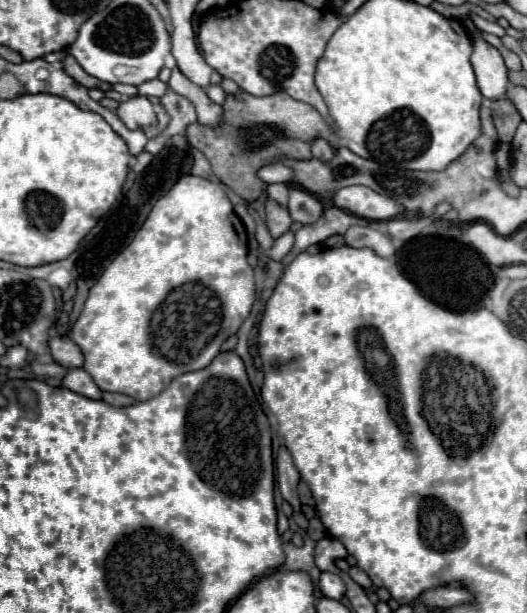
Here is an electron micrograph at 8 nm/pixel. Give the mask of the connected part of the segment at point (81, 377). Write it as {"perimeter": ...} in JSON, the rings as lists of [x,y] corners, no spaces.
{"perimeter":[[[71,369],[63,379],[63,387],[89,399],[101,399],[101,389],[93,383],[91,375],[85,369]]]}

